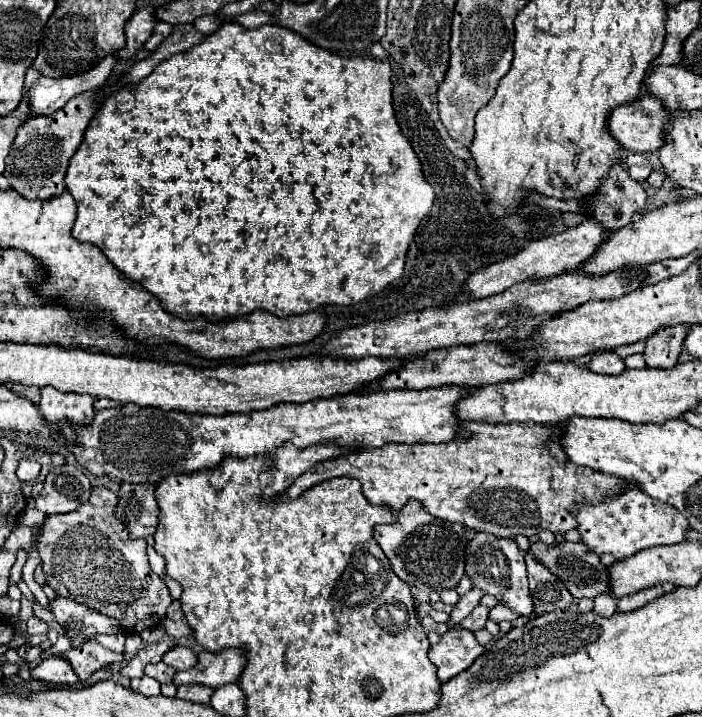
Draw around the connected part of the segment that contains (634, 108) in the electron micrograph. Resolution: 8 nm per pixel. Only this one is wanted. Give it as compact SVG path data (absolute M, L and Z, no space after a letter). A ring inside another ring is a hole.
M641 94L635 102L621 104L607 116L609 134L633 152L655 152L663 144L663 128L669 112L649 94Z

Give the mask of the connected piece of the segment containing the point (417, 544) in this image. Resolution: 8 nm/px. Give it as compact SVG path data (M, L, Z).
M409 500L399 510L399 518L393 524L379 524L373 530L373 536L389 558L395 574L411 588L427 592L441 592L459 584L465 570L465 546L473 538L473 534L473 530L463 528L461 524L445 522L427 514L421 502L415 500Z

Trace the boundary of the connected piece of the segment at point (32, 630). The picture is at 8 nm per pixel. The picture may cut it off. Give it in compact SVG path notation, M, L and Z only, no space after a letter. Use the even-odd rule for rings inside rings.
M32 616L27 621L27 633L29 635L46 635L49 626L36 616Z

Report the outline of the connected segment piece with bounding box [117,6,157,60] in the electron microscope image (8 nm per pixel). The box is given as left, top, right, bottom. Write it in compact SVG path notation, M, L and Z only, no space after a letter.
M147 6L147 8L141 8L137 10L131 20L127 22L125 26L125 36L129 34L127 38L127 46L123 50L119 50L119 58L125 60L125 58L133 58L133 54L147 42L147 38L151 36L153 32L153 26L157 24L157 18L153 18L153 6Z

